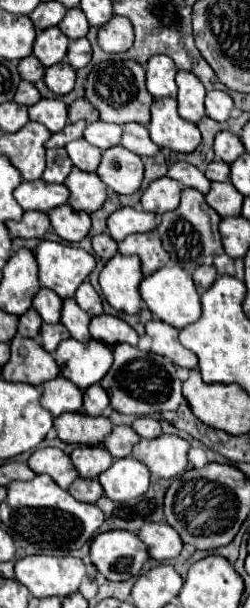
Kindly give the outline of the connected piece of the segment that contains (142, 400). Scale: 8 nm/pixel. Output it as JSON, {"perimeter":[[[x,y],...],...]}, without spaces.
{"perimeter":[[[118,343],[114,347],[114,363],[108,375],[100,381],[108,391],[110,405],[118,413],[126,415],[152,415],[160,411],[176,411],[182,401],[182,383],[176,377],[176,367],[170,359],[164,359],[152,351],[144,353],[128,343]]]}

